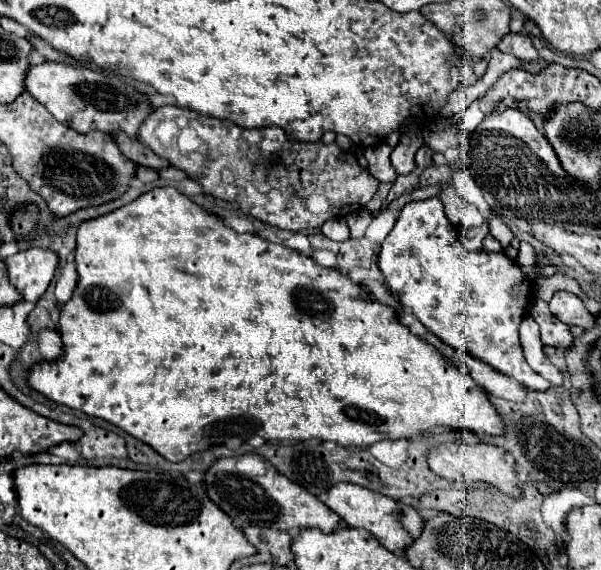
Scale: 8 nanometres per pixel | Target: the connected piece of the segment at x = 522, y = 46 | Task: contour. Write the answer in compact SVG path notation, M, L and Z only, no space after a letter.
M509 33L507 37L503 37L503 41L497 45L497 49L499 49L501 53L511 53L511 55L519 57L519 59L525 61L525 63L531 63L531 61L537 61L537 59L539 59L539 53L537 53L537 49L533 47L529 35Z

